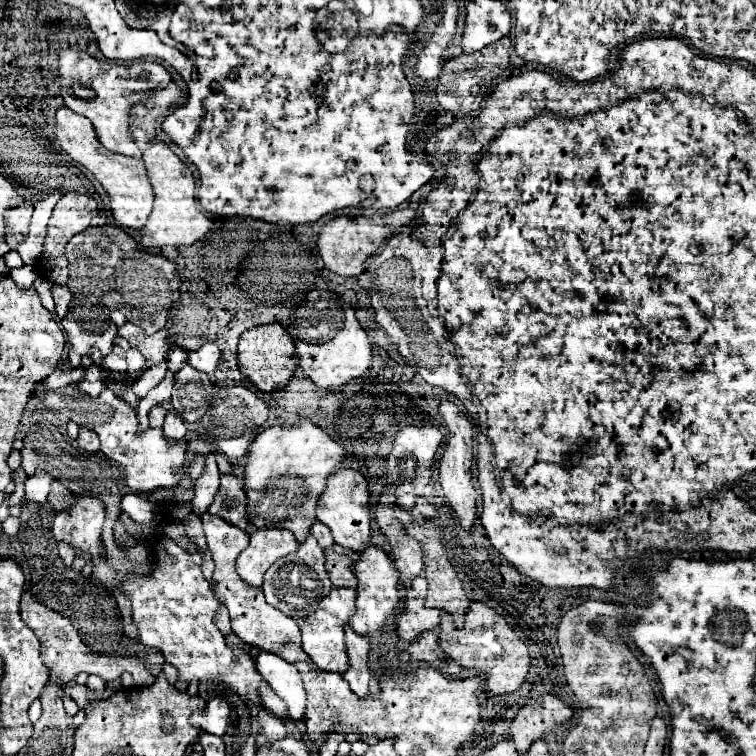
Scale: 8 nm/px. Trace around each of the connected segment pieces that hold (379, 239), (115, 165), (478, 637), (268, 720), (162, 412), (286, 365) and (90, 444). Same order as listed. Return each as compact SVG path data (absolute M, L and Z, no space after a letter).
M402 208L392 214L374 214L374 216L336 216L328 220L320 234L318 234L318 250L320 256L332 272L340 276L358 276L364 272L364 262L368 256L372 256L384 240L388 240L392 234L396 234L400 228L408 226L414 220L412 208Z
M60 108L56 112L56 136L62 144L62 148L72 156L72 160L82 164L84 168L88 168L96 176L96 180L102 184L102 188L108 192L108 196L112 200L110 208L112 208L114 220L124 228L140 232L146 226L148 216L154 206L154 190L148 180L144 162L136 160L136 158L122 156L122 154L108 152L100 144L90 120L86 116L72 112L70 108Z
M472 602L472 606L466 612L464 628L454 626L454 618L446 614L440 624L440 646L442 650L456 660L464 668L474 668L486 682L486 690L490 694L510 694L516 692L530 670L530 654L528 646L516 632L508 626L508 622L490 606L484 602Z
M262 710L260 720L262 720L262 732L256 738L258 746L266 746L266 744L272 744L272 742L288 736L288 726L286 726L284 718Z
M154 406L150 412L148 412L148 420L150 420L150 426L162 426L164 422L164 416L166 416L166 408L164 406Z
M264 324L256 326L240 336L238 344L238 366L240 372L262 392L274 392L288 384L294 370L298 368L298 360L294 358L294 340L280 324Z
M80 428L80 434L76 438L78 448L86 450L86 452L98 452L100 450L100 440L94 432L90 432L88 428Z

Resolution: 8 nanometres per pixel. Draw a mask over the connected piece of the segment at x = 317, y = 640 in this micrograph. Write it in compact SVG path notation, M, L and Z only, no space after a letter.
M332 588L332 592L320 600L318 610L300 622L302 648L320 670L340 672L340 674L348 670L350 660L348 660L346 644L344 644L344 628L354 614L356 614L356 590L354 588Z

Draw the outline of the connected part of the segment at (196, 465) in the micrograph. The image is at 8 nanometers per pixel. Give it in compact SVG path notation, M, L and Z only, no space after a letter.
M196 454L196 456L192 458L190 466L188 466L188 474L190 474L192 484L196 484L196 480L198 480L198 478L204 474L204 468L206 468L206 464L204 464L204 456Z

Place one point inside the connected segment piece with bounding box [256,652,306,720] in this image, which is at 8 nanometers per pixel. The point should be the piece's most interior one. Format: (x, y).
(283, 677)

